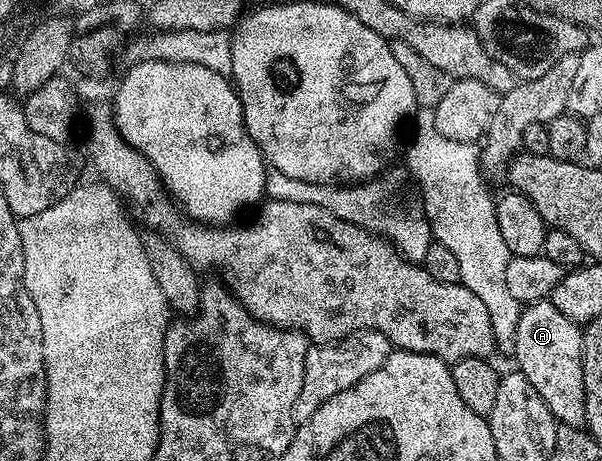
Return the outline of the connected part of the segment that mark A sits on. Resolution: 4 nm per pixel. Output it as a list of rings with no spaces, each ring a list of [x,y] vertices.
[[[552,300],[531,301],[521,310],[519,327],[515,327],[515,339],[511,350],[512,356],[517,356],[516,368],[527,379],[527,383],[531,383],[535,391],[539,391],[553,418],[560,424],[578,427],[585,424],[585,392],[581,366],[582,332],[582,326],[576,321],[567,319],[567,315],[563,315],[563,311],[559,311],[559,307],[555,307]]]

